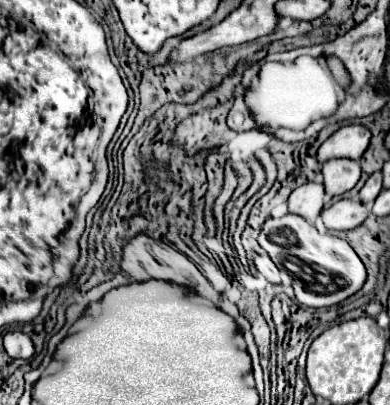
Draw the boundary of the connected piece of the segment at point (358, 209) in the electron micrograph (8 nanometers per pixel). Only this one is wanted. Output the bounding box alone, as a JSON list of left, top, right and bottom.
[324,198,368,230]

